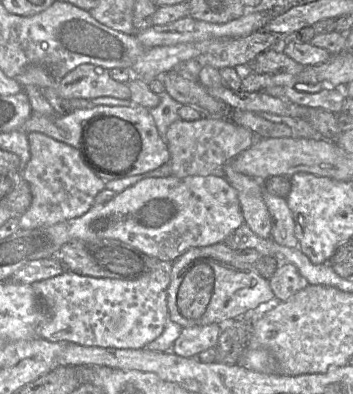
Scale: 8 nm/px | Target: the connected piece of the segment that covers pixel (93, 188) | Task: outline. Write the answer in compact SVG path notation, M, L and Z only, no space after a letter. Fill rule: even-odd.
M40 132L27 134L31 156L23 169L23 177L29 183L32 193L32 202L28 210L19 217L20 228L28 230L42 226L50 226L82 216L94 205L96 195L106 188L106 182L96 176L85 165L79 151L74 147Z

